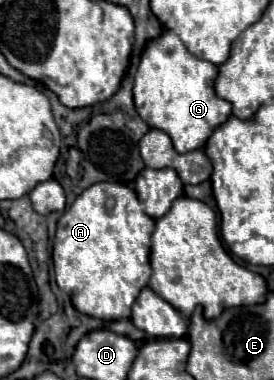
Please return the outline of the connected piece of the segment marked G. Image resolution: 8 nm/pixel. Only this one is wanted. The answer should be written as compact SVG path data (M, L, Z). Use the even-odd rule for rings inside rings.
M165 30L159 38L147 42L135 74L133 100L139 116L157 130L163 130L173 140L177 152L203 148L209 134L231 116L231 106L217 98L213 80L217 66L189 54L173 30Z

